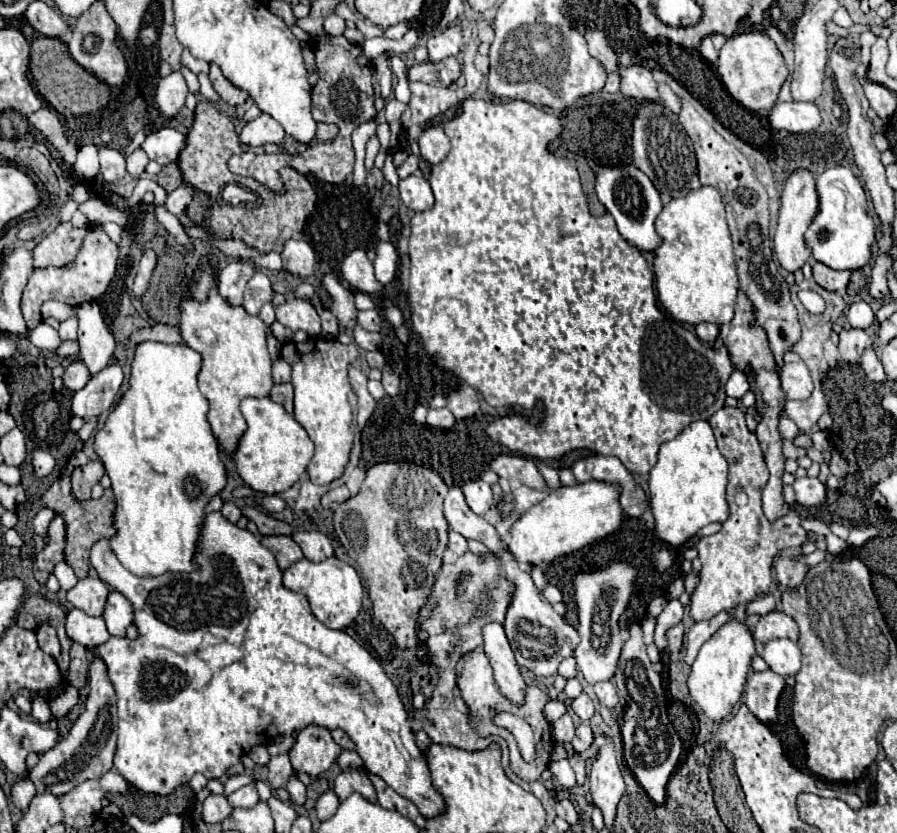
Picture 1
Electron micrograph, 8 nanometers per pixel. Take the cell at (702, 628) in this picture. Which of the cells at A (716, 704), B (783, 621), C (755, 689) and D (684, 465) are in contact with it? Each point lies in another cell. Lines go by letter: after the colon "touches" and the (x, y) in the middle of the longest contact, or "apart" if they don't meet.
A: touches (709, 639)
B: apart
C: apart
D: apart

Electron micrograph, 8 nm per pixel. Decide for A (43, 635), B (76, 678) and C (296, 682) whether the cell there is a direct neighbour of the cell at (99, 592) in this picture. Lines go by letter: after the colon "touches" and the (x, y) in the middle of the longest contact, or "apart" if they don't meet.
A: apart
B: apart
C: touches (102, 580)

